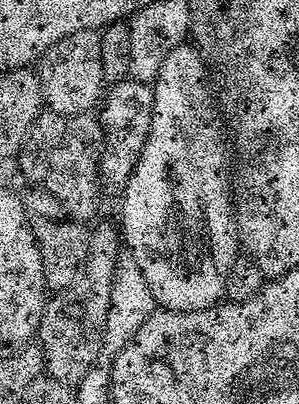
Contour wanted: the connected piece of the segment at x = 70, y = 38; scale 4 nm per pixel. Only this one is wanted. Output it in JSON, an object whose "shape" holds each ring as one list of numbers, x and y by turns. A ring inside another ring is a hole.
{"shape":[[86,29,77,31,77,35,65,35,61,43,53,43,53,47,49,47,49,51,45,51,45,55,39,58,37,72,43,104,50,112,61,115,91,113,105,93,99,33,94,29]]}

